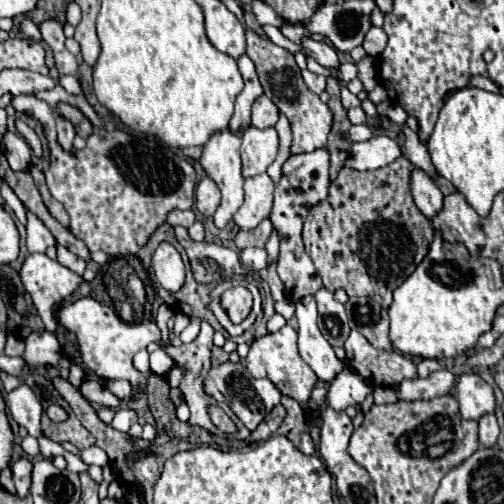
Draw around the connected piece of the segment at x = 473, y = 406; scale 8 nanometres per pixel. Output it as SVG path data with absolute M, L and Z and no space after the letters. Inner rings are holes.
M475 372L461 374L457 378L455 396L459 400L461 416L467 420L479 420L485 412L495 410L493 388Z

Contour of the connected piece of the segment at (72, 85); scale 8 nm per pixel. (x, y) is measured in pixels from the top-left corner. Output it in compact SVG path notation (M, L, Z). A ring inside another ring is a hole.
M61 76L59 78L61 86L69 92L69 94L75 94L75 96L81 96L83 94L83 88L81 88L81 82L77 76Z

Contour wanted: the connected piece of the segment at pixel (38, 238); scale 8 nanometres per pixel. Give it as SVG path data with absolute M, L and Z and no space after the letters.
M27 210L27 240L25 242L27 242L29 254L45 252L49 244L55 244L55 238L49 232L49 228L29 210Z

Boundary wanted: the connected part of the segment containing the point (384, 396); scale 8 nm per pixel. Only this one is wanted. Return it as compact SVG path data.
M375 387L372 395L375 404L389 404L389 402L397 402L397 396L393 396L393 390L391 390L391 388Z

